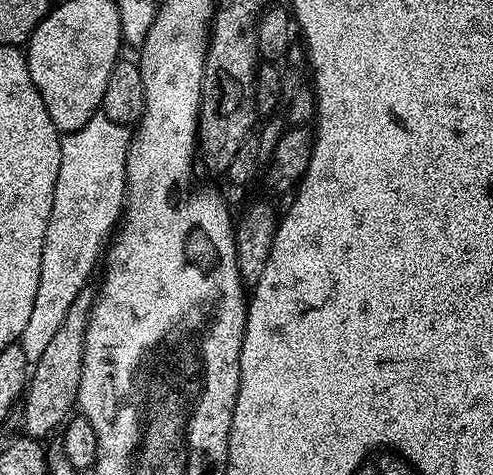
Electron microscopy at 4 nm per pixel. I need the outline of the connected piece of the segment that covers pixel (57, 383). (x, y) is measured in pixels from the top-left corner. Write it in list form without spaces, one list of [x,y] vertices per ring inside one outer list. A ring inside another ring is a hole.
[[[84,289],[76,297],[59,330],[46,346],[45,353],[42,353],[40,359],[30,368],[21,407],[23,403],[23,427],[27,430],[24,432],[32,439],[46,440],[45,437],[50,431],[57,431],[66,424],[76,406],[81,385],[87,317],[95,303],[95,295],[89,292],[90,290]]]

